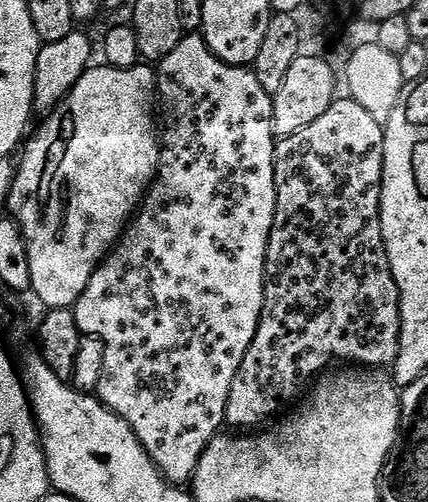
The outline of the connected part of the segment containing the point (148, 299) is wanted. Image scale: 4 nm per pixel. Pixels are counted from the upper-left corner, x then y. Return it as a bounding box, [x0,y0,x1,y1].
[73,34,277,486]

